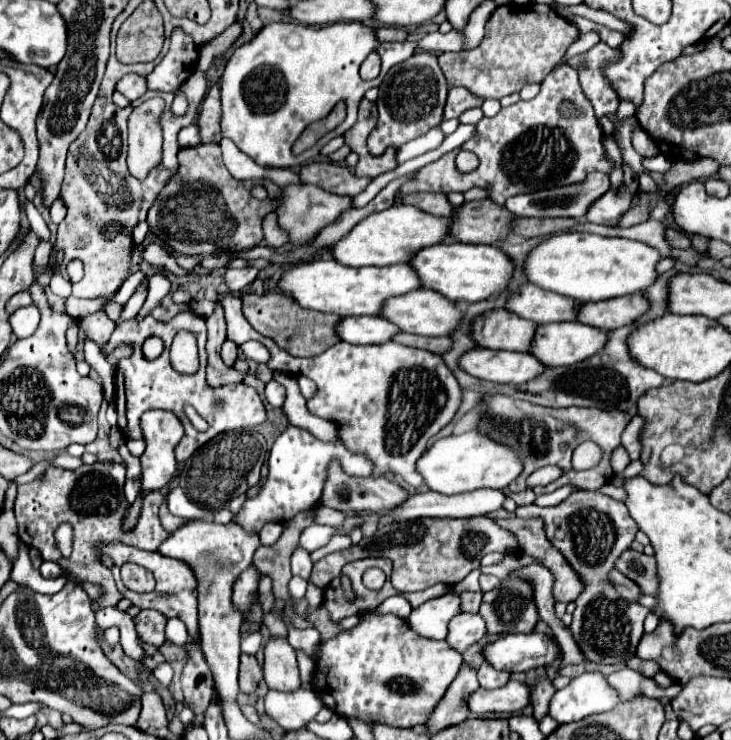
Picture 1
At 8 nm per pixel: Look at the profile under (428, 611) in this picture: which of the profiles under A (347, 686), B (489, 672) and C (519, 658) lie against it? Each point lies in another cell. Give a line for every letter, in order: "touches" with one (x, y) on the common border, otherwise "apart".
A: touches (421, 635)
B: apart
C: apart

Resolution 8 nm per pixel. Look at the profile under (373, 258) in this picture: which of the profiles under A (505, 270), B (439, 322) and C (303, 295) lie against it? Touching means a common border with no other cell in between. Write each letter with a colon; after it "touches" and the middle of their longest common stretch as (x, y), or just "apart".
A: touches (426, 247)
B: apart
C: touches (367, 265)

